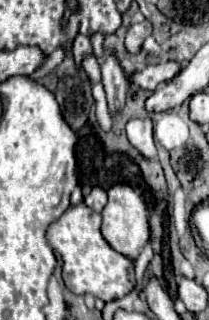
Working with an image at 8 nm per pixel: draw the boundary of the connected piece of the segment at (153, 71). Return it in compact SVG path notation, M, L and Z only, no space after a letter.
M168 61L168 63L160 63L160 65L148 65L140 73L134 73L130 79L132 79L132 83L140 85L142 89L154 91L158 85L172 81L180 71L182 71L182 63Z

